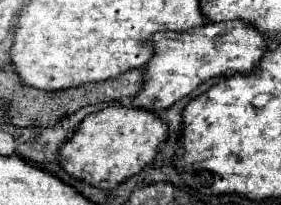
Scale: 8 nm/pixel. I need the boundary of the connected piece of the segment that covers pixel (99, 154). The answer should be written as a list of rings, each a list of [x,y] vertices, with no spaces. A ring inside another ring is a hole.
[[[113,105],[87,115],[75,135],[61,147],[57,159],[63,169],[77,179],[83,179],[99,189],[113,189],[149,165],[155,159],[159,145],[167,139],[169,125],[153,111]]]

